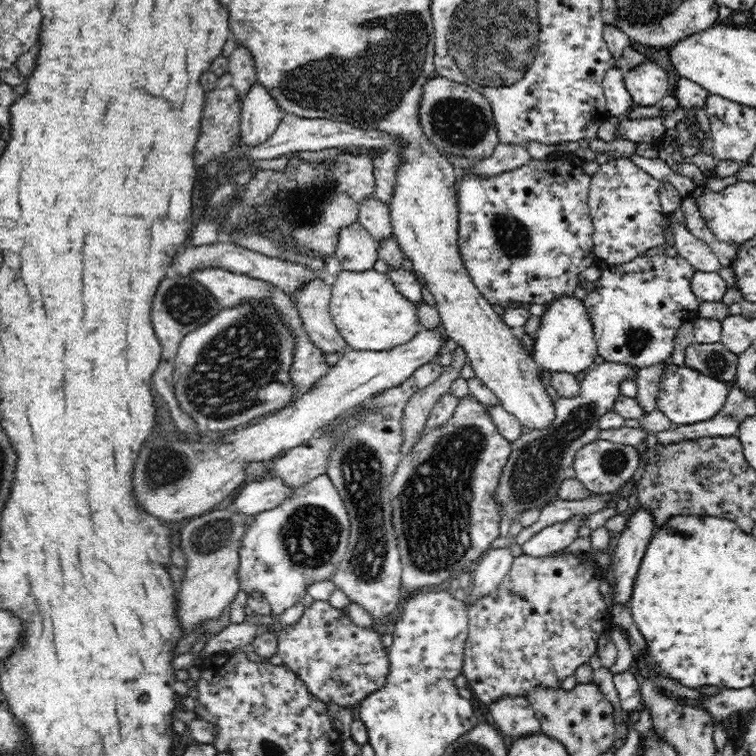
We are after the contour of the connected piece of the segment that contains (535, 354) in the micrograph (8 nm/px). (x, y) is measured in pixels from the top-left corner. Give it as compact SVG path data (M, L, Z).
M562 294L545 305L540 316L540 328L533 339L531 357L538 367L552 373L567 372L576 375L586 368L591 368L594 358L598 356L597 340L590 315L583 300L575 295Z

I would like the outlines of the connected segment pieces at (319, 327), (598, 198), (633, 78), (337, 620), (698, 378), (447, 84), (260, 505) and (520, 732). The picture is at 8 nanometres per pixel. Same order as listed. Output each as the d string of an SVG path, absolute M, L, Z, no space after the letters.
M314 277L294 292L294 304L299 310L303 327L310 340L325 354L344 353L344 348L349 348L331 317L331 286Z
M624 157L612 158L601 164L600 170L592 176L589 188L588 206L593 220L594 256L596 266L626 264L646 255L646 251L654 246L664 244L664 225L666 212L661 207L660 181L640 169L636 164Z
M646 60L642 66L624 72L624 84L636 106L652 106L668 94L668 76L658 66Z
M314 600L298 620L274 632L278 654L323 703L352 709L386 684L390 661L382 636L372 626L358 626L346 609L334 608L329 600Z
M672 361L662 363L662 376L658 380L656 409L670 418L674 425L696 424L709 421L722 410L731 384L710 378L687 364L678 365Z
M436 75L423 86L420 123L430 142L448 155L469 159L488 158L500 143L490 101L468 85Z
M264 480L246 484L234 498L230 509L247 518L279 506L293 492L282 480Z
M502 696L486 706L498 730L506 736L526 736L541 732L541 724L527 697Z

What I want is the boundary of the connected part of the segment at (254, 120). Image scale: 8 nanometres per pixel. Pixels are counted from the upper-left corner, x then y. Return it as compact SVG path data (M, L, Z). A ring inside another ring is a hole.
M259 80L248 88L241 103L242 124L239 144L256 146L264 142L276 132L285 115L269 90Z

